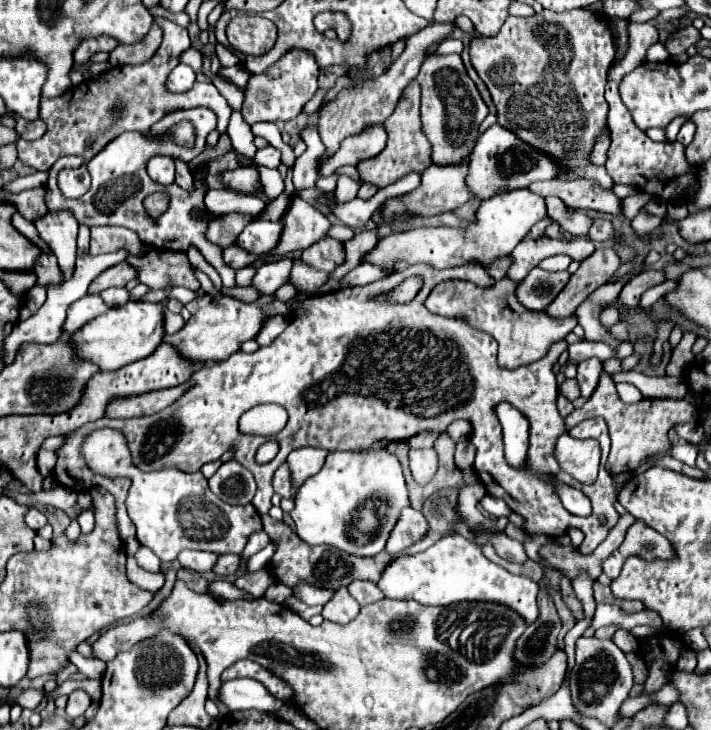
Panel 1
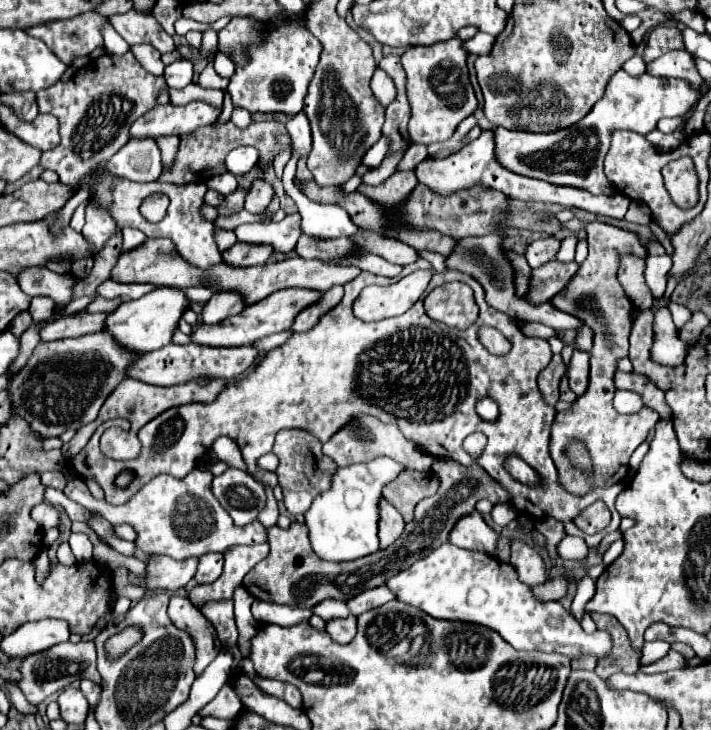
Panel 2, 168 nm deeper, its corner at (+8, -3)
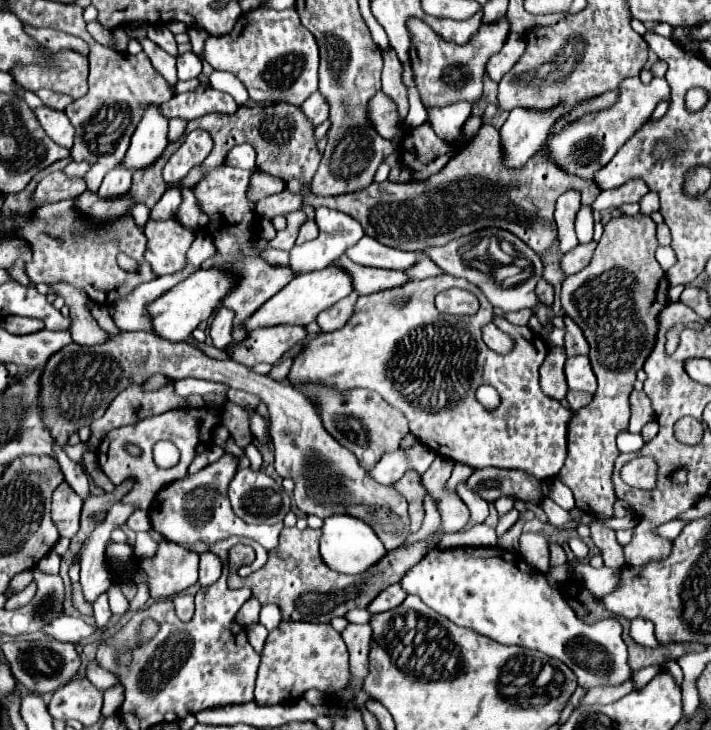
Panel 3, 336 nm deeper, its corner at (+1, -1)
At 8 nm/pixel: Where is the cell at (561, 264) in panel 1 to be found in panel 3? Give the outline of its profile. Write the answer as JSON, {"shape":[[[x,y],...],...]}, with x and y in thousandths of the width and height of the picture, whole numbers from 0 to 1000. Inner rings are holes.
{"shape":[[[817,282],[817,288],[812,290],[812,301],[809,301],[809,318],[812,318],[814,334],[828,334],[831,332],[831,323],[834,323],[834,293],[831,293],[831,285]]]}

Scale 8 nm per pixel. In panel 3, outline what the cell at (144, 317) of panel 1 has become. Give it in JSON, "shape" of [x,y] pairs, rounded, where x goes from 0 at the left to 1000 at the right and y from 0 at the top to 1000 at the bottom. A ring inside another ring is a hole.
{"shape":[[[308,367],[271,373],[266,381],[252,386],[246,395],[235,397],[221,411],[207,416],[215,455],[224,463],[238,466],[238,468],[263,468],[269,455],[280,447],[280,441],[291,438],[300,430],[300,425],[308,419],[311,408],[325,397],[325,392],[328,392],[328,381]]]}

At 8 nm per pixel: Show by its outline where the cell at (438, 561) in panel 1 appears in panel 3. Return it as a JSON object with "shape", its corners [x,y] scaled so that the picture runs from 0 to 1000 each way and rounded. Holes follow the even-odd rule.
{"shape":[[[702,748],[696,751],[609,751],[589,773],[584,773],[564,795],[564,803],[572,814],[589,816],[603,833],[623,841],[643,858],[662,860],[674,868],[682,868],[705,882],[727,882],[736,888],[758,890],[775,901],[795,907],[812,926],[812,934],[823,942],[840,937],[873,937],[887,929],[882,912],[882,885],[873,874],[873,855],[865,847],[842,849],[837,855],[823,855],[812,847],[809,836],[797,827],[789,811],[769,800],[767,789],[752,778],[744,778],[738,767],[716,753]]]}

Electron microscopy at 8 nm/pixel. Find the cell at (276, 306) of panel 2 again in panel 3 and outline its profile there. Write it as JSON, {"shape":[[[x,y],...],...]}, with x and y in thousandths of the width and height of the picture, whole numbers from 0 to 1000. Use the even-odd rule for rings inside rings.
{"shape":[[[460,364],[454,370],[443,370],[443,373],[432,373],[423,375],[418,381],[412,381],[398,397],[392,397],[384,408],[378,408],[359,430],[353,430],[342,449],[347,455],[359,452],[359,449],[378,449],[378,447],[395,447],[395,444],[418,444],[418,447],[429,447],[435,441],[440,441],[446,436],[449,427],[466,422],[474,411],[485,408],[491,400],[496,397],[494,384],[488,378],[488,373],[477,370],[474,364]]]}

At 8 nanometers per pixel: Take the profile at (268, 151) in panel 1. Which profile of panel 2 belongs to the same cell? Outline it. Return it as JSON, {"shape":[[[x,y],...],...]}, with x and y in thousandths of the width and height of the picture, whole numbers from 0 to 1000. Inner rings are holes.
{"shape":[[[338,200],[329,203],[321,214],[318,214],[318,230],[321,236],[326,236],[329,241],[343,241],[349,238],[363,222],[363,205],[357,205],[354,200]]]}

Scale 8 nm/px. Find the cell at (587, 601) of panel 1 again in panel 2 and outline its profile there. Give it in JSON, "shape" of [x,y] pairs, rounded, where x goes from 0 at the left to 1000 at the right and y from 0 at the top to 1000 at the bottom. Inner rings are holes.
{"shape":[[[796,734],[785,745],[785,759],[796,767],[821,767],[827,759],[827,748],[816,734]]]}

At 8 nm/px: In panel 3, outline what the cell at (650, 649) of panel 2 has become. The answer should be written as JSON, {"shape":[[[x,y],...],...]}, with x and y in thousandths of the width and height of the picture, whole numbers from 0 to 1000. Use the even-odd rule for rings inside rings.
{"shape":[[[917,911],[904,915],[889,925],[892,934],[892,944],[900,945],[907,940],[925,921],[928,921],[930,914],[925,911]]]}

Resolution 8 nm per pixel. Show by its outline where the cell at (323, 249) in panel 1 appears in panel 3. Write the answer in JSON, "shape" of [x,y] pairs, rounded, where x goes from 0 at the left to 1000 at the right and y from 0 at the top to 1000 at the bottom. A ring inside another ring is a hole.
{"shape":[[[592,353],[586,362],[581,362],[578,367],[572,367],[570,375],[575,381],[603,381],[603,378],[620,375],[620,367],[615,367],[615,362],[609,362],[603,353]]]}

